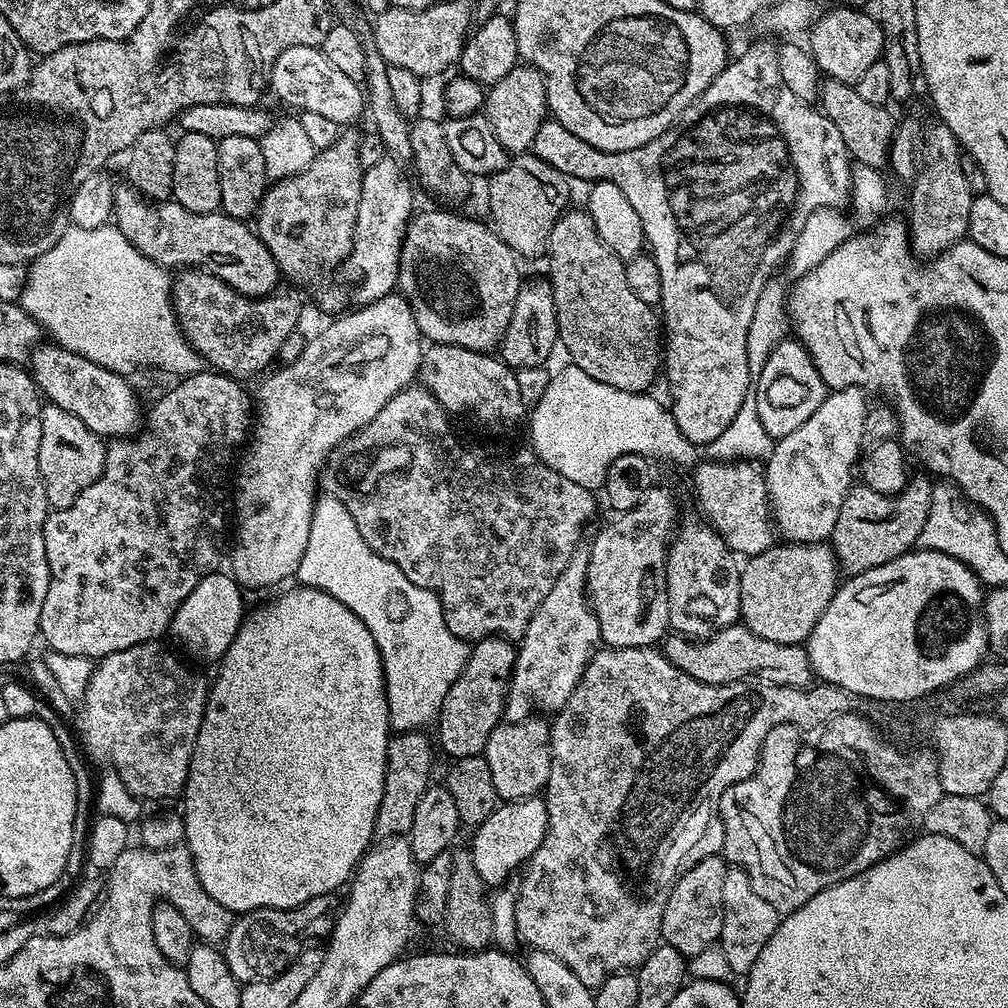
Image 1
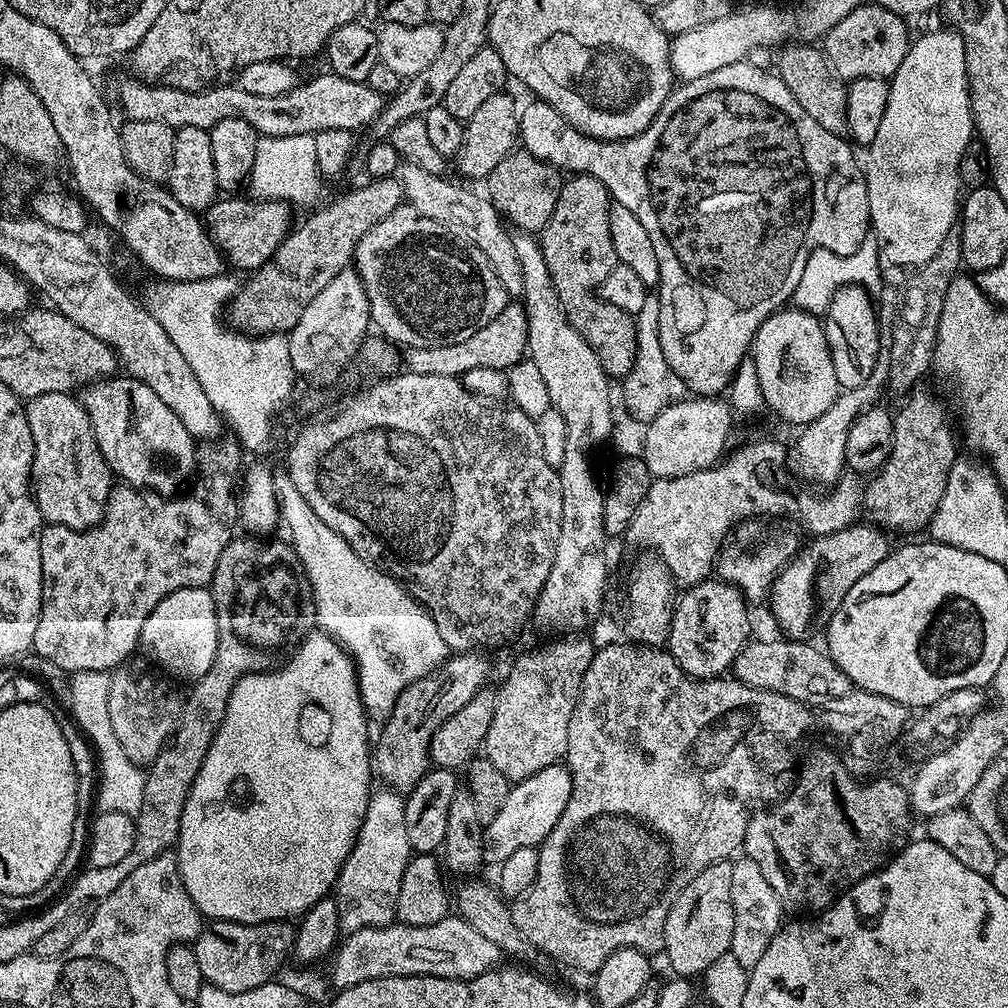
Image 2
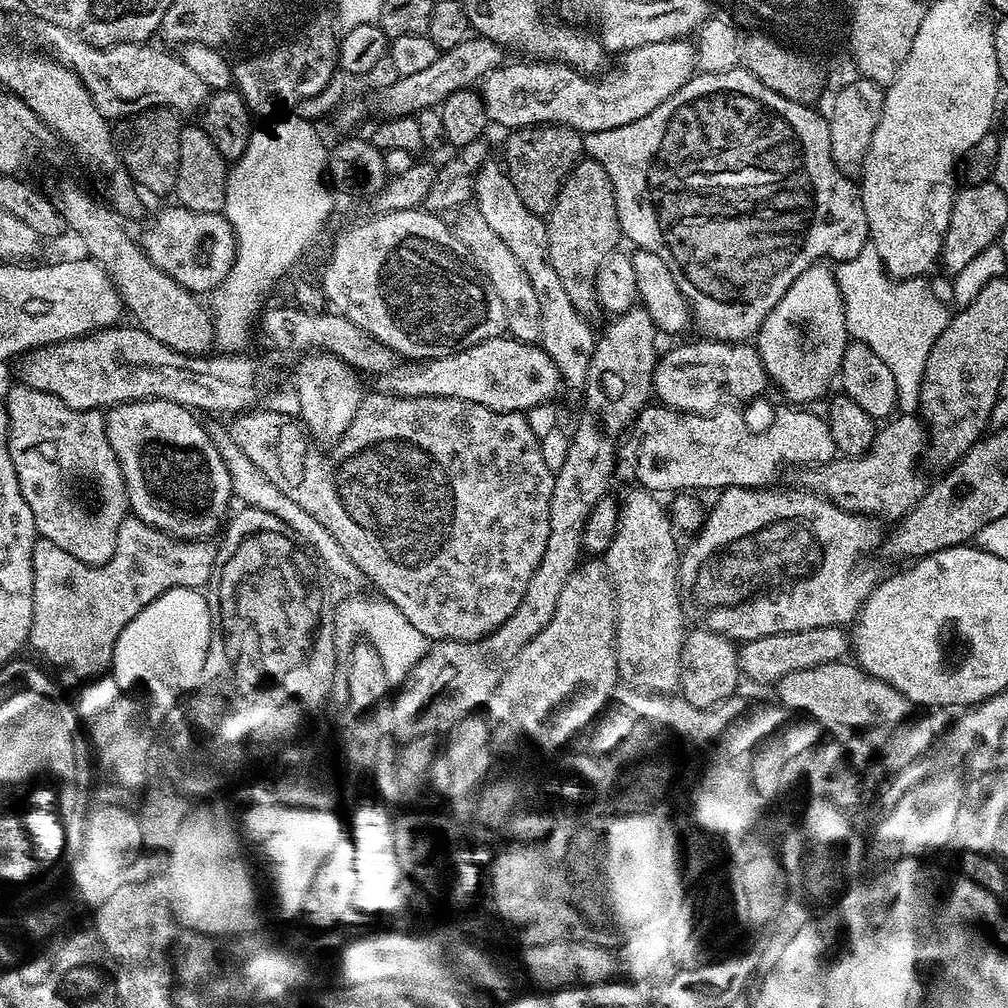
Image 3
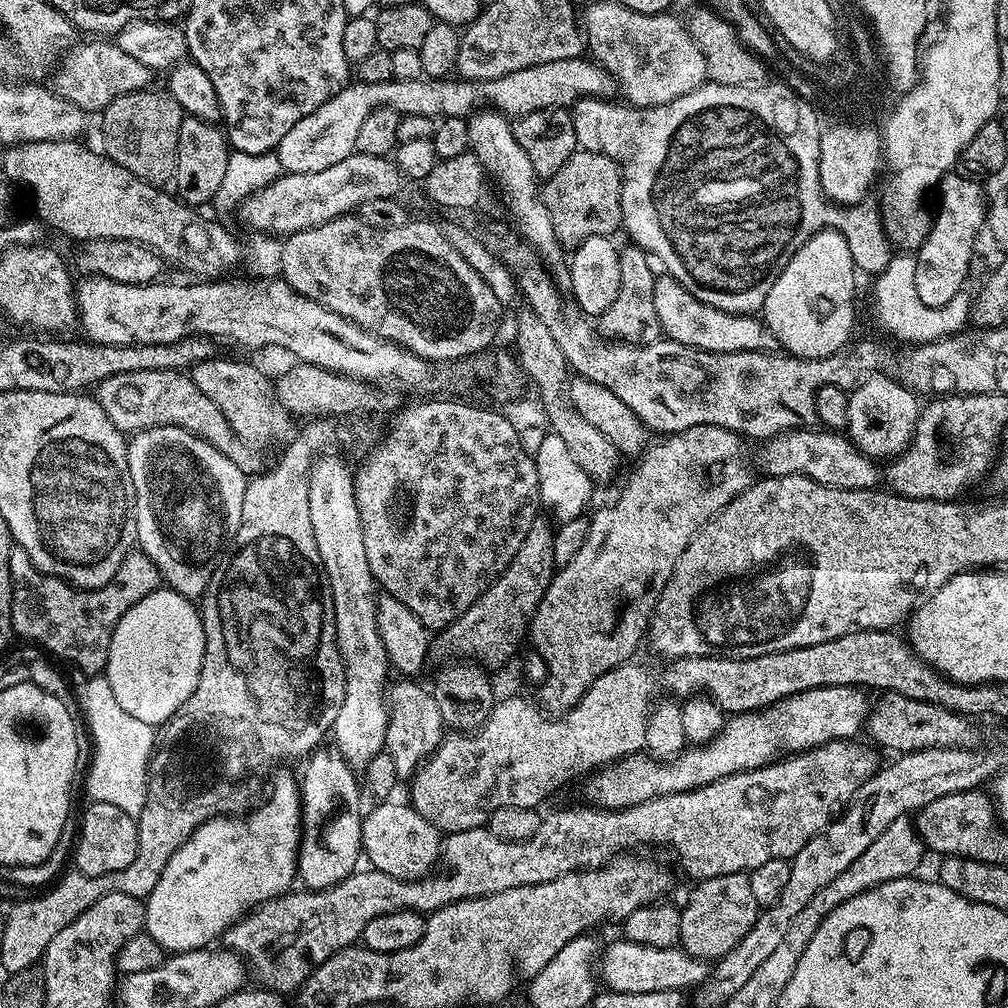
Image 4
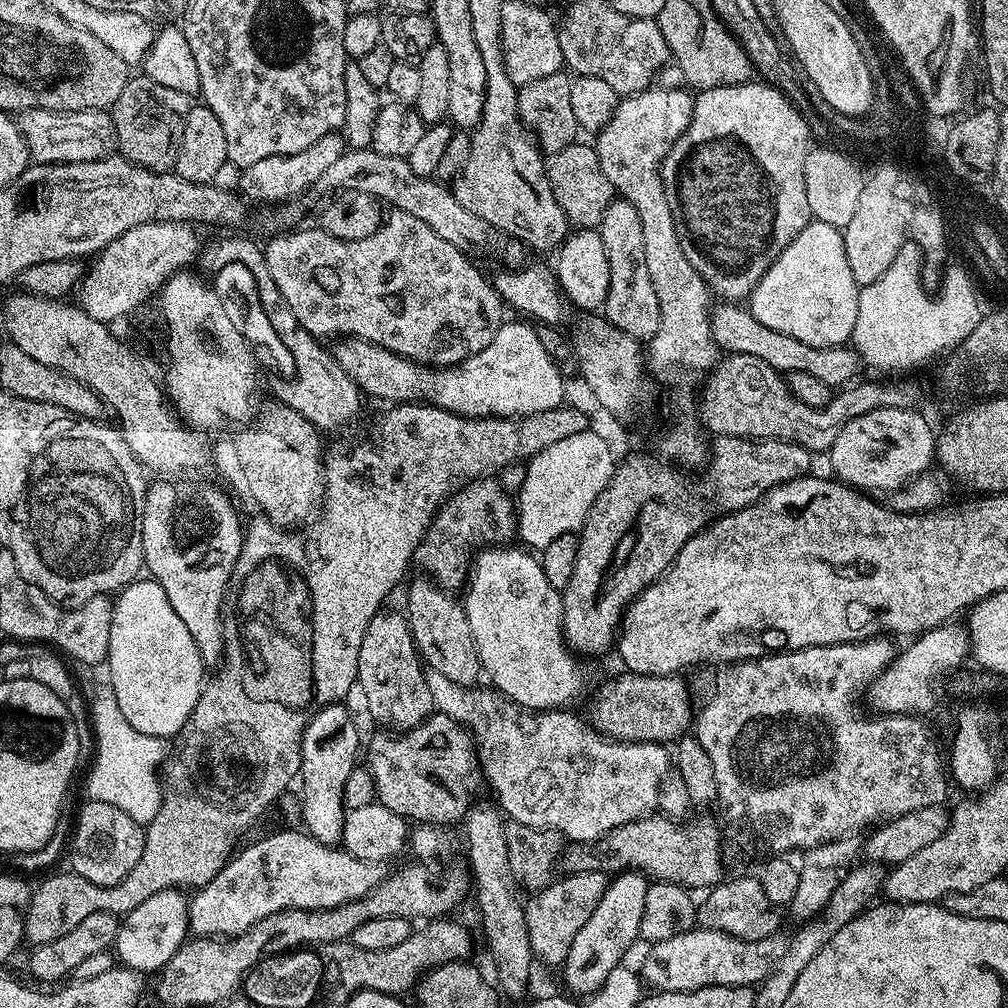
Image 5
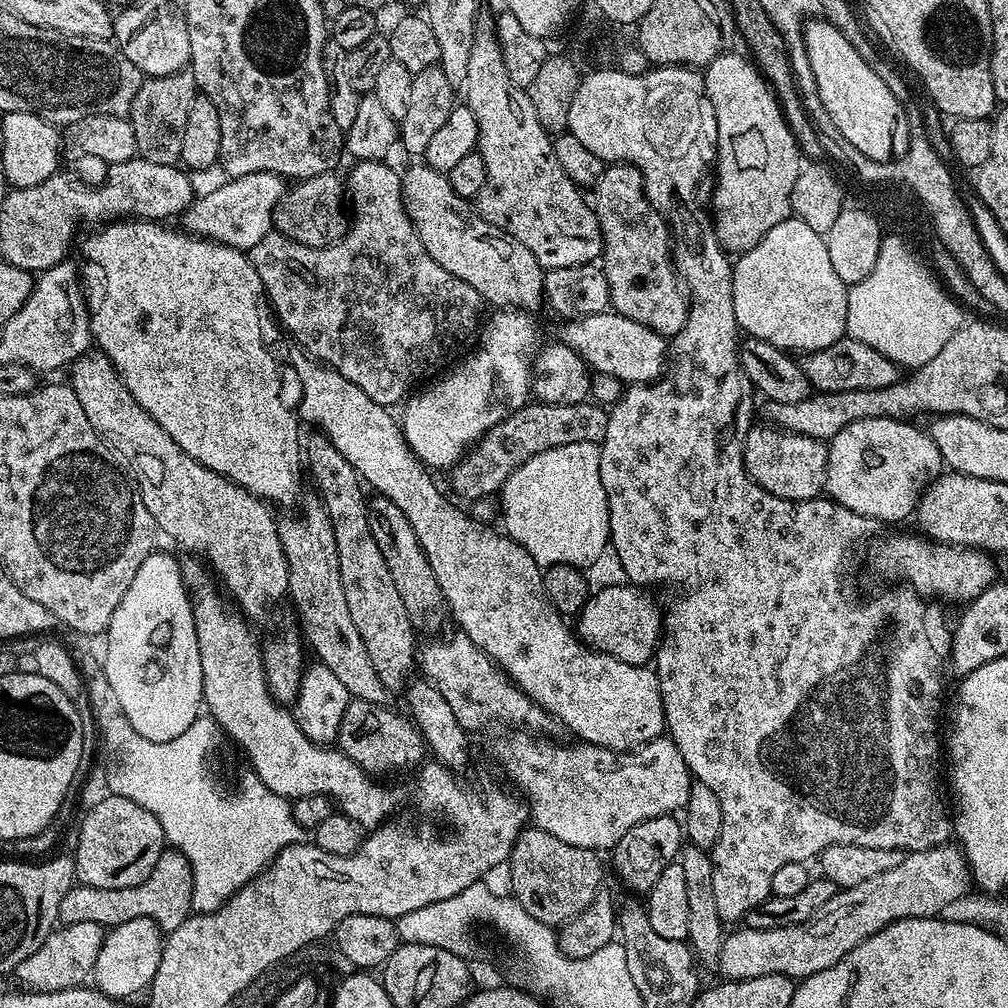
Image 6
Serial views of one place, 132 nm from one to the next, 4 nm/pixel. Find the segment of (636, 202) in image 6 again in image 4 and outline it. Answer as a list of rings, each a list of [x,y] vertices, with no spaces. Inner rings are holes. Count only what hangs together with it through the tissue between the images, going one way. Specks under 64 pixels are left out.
[[[631,242],[625,245],[620,248],[618,258],[621,280],[618,294],[613,304],[598,317],[598,331],[601,336],[621,344],[652,344],[662,336],[658,314],[654,310],[654,282],[657,273],[652,272],[653,261],[643,248]]]

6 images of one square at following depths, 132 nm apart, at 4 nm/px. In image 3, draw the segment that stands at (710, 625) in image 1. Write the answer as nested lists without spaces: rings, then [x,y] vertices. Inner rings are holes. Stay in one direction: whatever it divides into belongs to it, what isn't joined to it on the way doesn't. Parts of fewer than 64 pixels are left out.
[[[703,626],[693,627],[685,635],[684,649],[680,655],[678,692],[686,702],[690,702],[690,706],[715,709],[715,704],[720,704],[735,694],[739,680],[742,680],[740,658],[737,645],[733,641]]]

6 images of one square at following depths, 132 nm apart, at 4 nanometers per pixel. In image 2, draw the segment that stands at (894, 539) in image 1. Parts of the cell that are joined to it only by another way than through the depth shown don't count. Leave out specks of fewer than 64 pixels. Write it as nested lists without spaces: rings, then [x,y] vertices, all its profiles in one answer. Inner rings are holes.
[[[916,390],[907,397],[908,400],[900,409],[895,409],[894,415],[892,417],[892,445],[890,446],[890,458],[886,458],[886,462],[881,466],[880,471],[875,473],[871,477],[872,481],[867,481],[864,487],[864,503],[862,505],[862,512],[865,517],[875,527],[881,530],[887,530],[889,533],[895,534],[895,532],[916,532],[919,528],[922,530],[927,529],[931,520],[934,518],[935,511],[938,510],[938,504],[942,500],[942,494],[945,493],[947,474],[950,472],[951,464],[955,462],[958,457],[958,450],[956,450],[956,436],[958,440],[958,432],[954,427],[954,420],[948,417],[948,412],[944,409],[944,404],[935,396],[932,392],[920,392],[921,390]]]

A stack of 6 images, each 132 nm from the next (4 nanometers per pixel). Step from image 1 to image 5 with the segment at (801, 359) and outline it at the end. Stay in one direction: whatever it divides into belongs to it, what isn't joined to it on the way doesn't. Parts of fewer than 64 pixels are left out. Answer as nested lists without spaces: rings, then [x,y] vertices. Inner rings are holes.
[[[811,219],[762,274],[758,286],[747,297],[746,307],[762,326],[770,326],[778,334],[790,334],[790,338],[798,338],[806,346],[838,346],[852,339],[860,290],[850,270],[845,233]]]

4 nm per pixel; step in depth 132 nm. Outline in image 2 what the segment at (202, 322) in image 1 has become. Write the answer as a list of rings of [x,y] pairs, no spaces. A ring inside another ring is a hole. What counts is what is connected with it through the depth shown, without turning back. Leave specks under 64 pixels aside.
[[[387,176],[381,180],[369,179],[368,184],[361,188],[352,188],[349,192],[341,194],[337,200],[329,202],[325,208],[317,207],[304,221],[297,223],[289,231],[287,238],[274,250],[274,254],[261,268],[247,277],[248,280],[239,287],[236,295],[232,297],[226,308],[226,320],[237,332],[250,336],[270,336],[273,334],[287,334],[302,318],[302,310],[310,306],[310,301],[317,294],[322,294],[326,282],[334,278],[344,268],[353,263],[356,247],[360,239],[370,230],[370,226],[378,226],[386,214],[394,214],[405,203],[404,191],[396,176]]]

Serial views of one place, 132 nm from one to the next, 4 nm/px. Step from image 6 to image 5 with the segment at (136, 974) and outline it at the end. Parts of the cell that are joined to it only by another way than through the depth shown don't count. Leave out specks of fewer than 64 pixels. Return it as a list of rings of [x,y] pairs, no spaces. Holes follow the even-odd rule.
[[[171,888],[154,894],[154,898],[146,898],[142,906],[134,906],[134,910],[130,910],[120,920],[120,929],[116,932],[114,955],[117,961],[123,967],[133,968],[136,972],[159,973],[189,939],[189,903],[189,897],[183,891]]]

